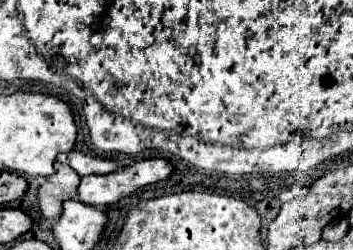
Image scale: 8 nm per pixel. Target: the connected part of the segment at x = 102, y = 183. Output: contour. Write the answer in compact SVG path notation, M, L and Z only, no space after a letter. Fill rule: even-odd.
M145 159L117 173L83 177L77 197L79 201L93 205L93 207L113 205L121 197L137 191L139 187L169 179L171 171L173 167L165 159Z

